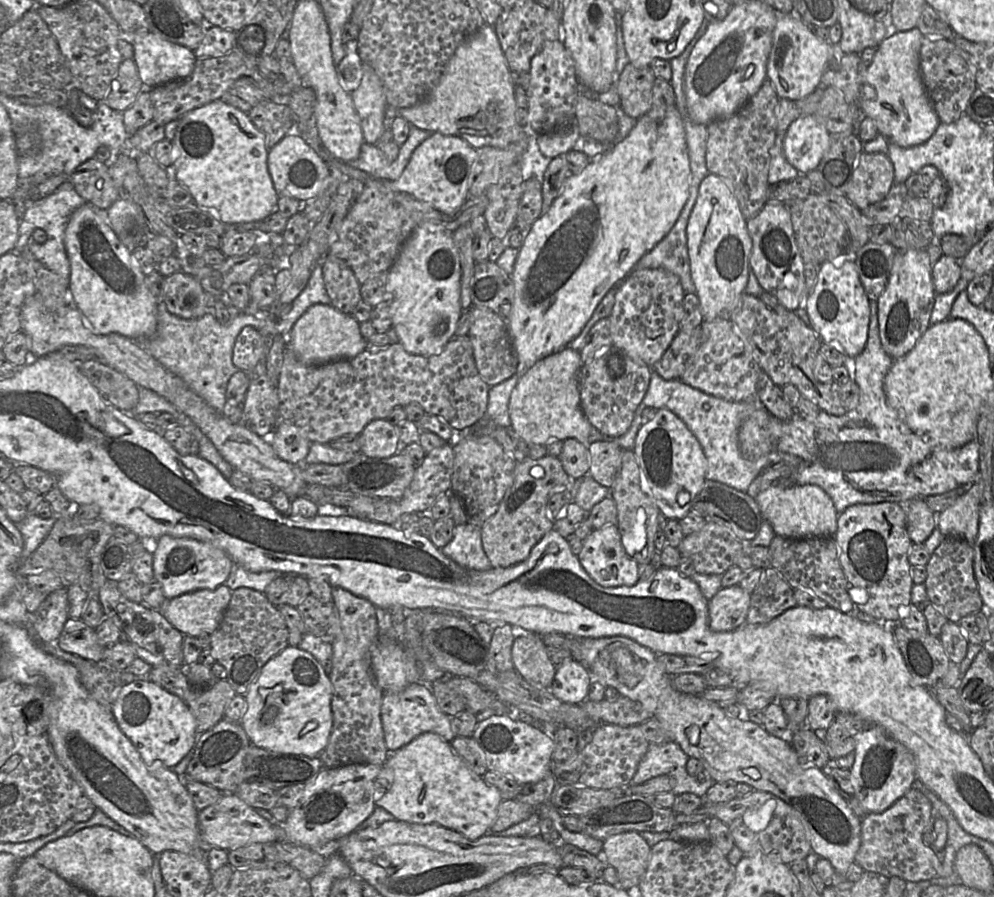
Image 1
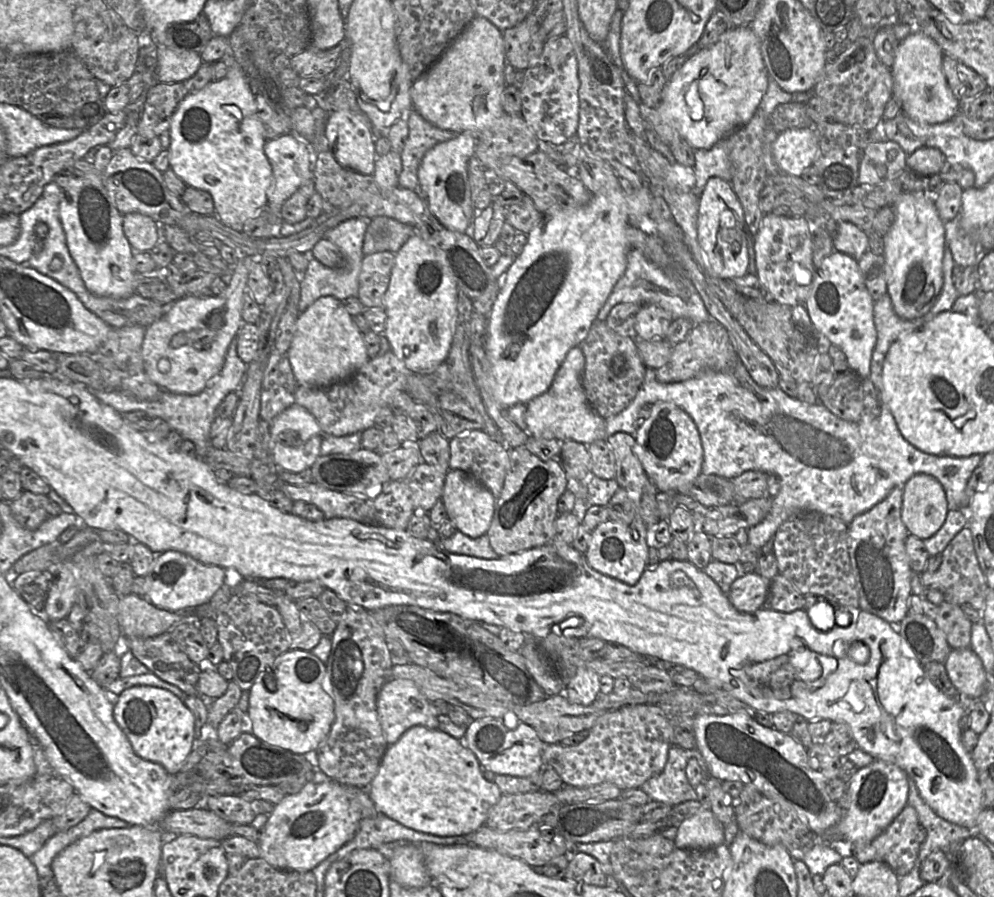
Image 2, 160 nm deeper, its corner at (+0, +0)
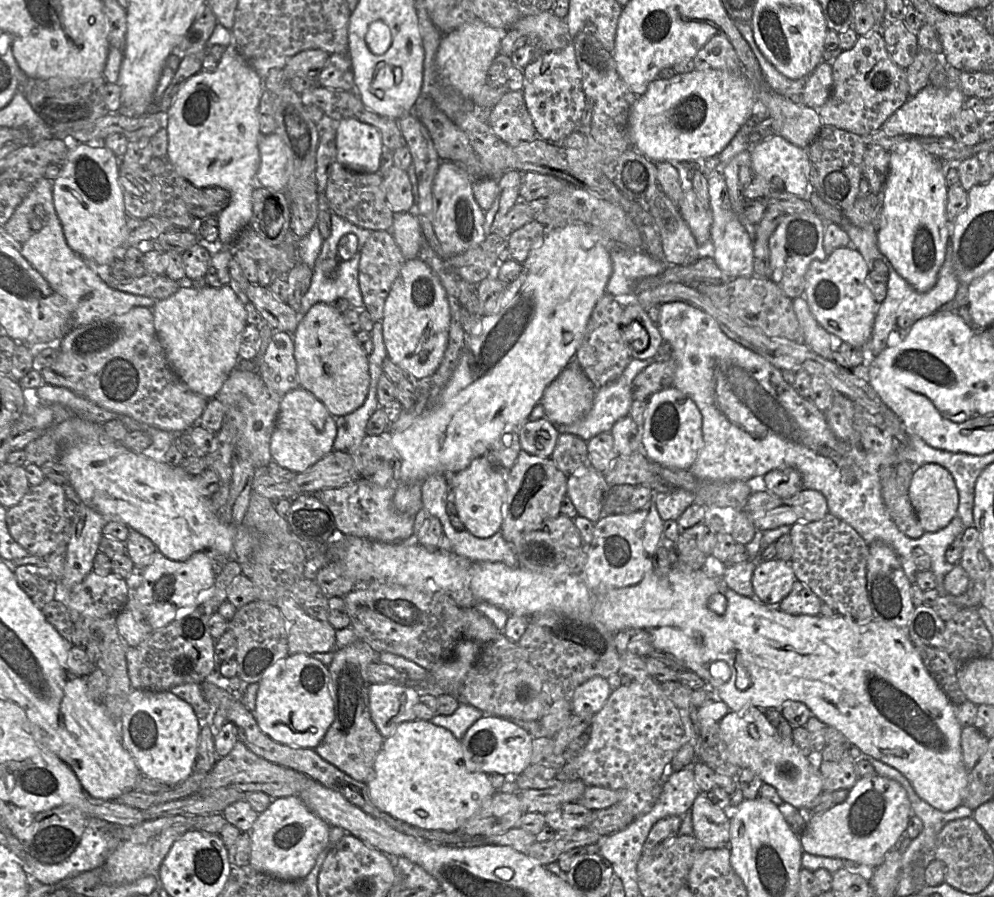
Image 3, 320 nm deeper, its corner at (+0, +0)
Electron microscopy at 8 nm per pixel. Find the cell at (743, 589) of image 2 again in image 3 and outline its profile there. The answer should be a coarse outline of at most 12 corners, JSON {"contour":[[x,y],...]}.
{"contour":[[789,561],[757,563],[755,598],[777,606],[797,581]]}

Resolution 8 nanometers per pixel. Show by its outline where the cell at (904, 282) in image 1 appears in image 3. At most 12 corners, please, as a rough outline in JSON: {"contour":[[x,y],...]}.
{"contour":[[914,138],[891,152],[877,243],[919,292],[947,241],[943,161]]}

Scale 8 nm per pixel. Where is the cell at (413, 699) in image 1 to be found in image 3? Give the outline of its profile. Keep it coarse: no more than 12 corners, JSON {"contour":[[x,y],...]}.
{"contour":[[371,683],[372,721],[384,738],[417,719],[411,684]]}

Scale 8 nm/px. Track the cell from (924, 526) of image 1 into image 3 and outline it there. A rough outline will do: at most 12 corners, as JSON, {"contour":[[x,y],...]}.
{"contour":[[939,464],[915,466],[907,493],[924,532],[957,516],[957,488]]}

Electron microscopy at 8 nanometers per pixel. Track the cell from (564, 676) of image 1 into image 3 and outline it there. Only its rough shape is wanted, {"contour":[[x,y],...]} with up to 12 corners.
{"contour":[[593,676],[576,687],[572,713],[593,718],[611,693],[607,678]]}

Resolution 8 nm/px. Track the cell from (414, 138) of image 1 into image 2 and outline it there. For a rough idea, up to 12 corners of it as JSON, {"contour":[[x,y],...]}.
{"contour":[[414,109],[400,153],[399,186],[419,190],[425,153],[459,133],[436,127]]}

